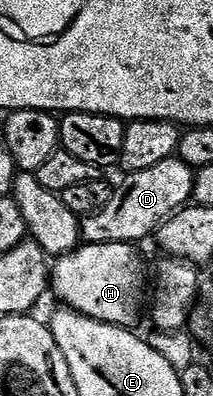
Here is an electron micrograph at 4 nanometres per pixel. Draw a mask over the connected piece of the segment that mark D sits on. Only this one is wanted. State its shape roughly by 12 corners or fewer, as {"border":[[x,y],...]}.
{"border":[[173,156],[124,174],[81,221],[85,243],[140,244],[193,201]]}

